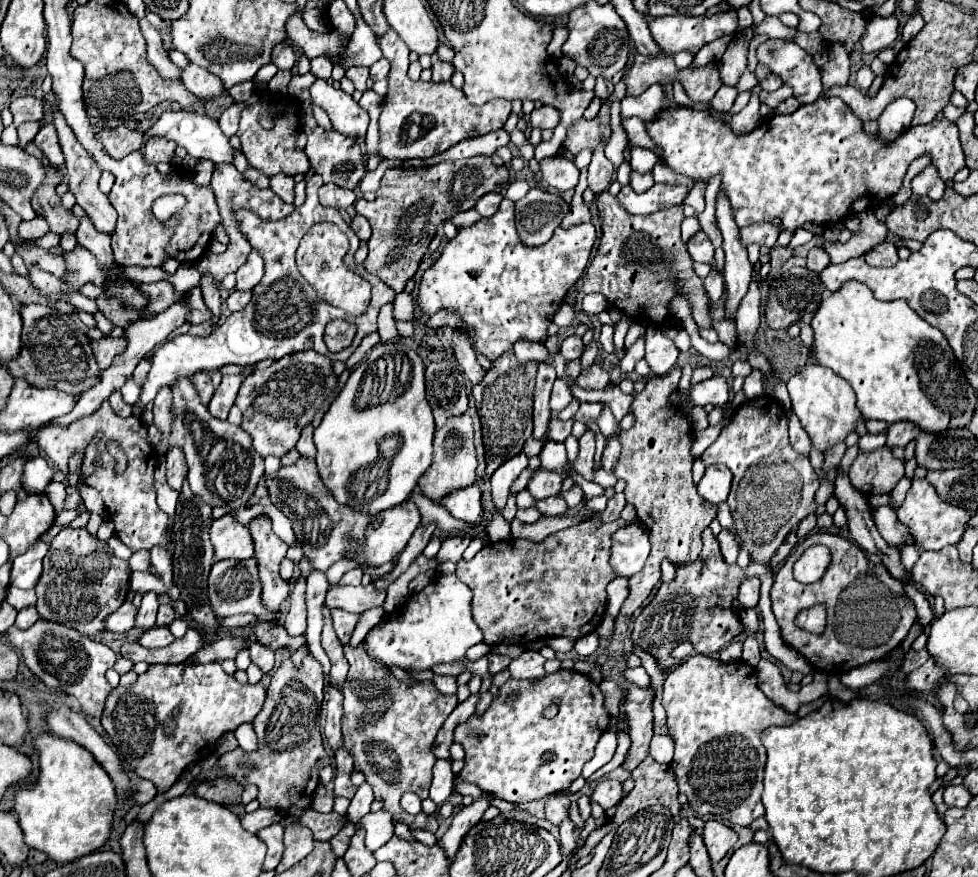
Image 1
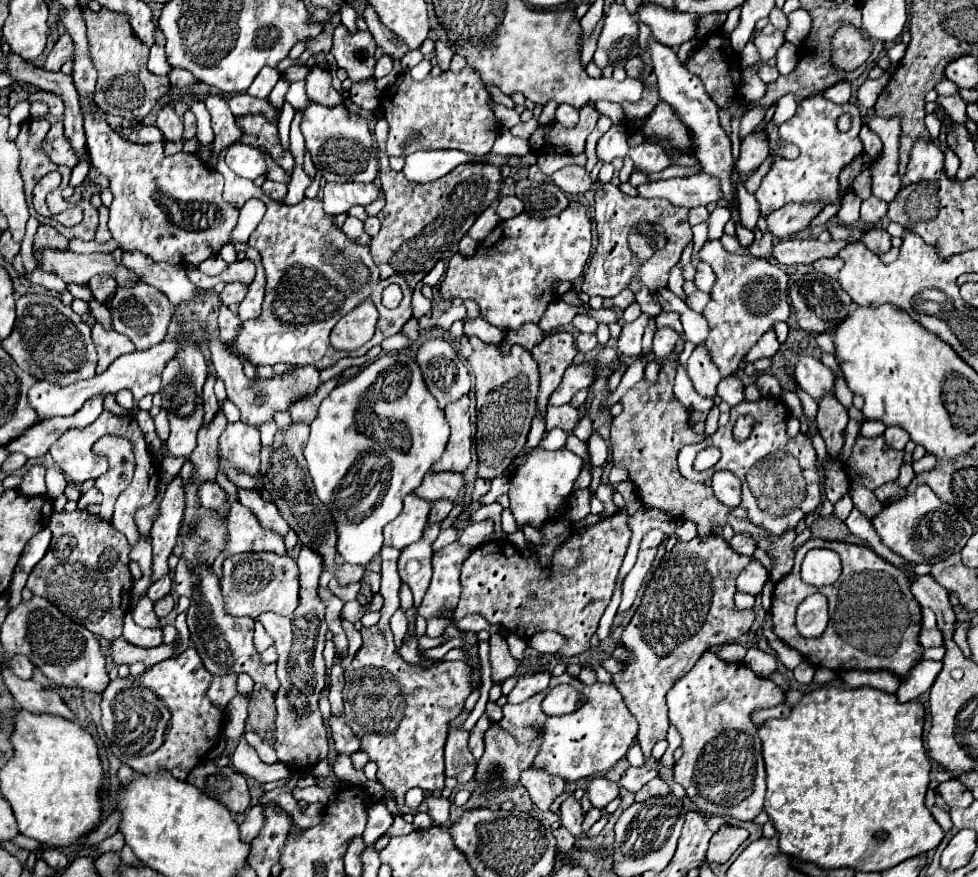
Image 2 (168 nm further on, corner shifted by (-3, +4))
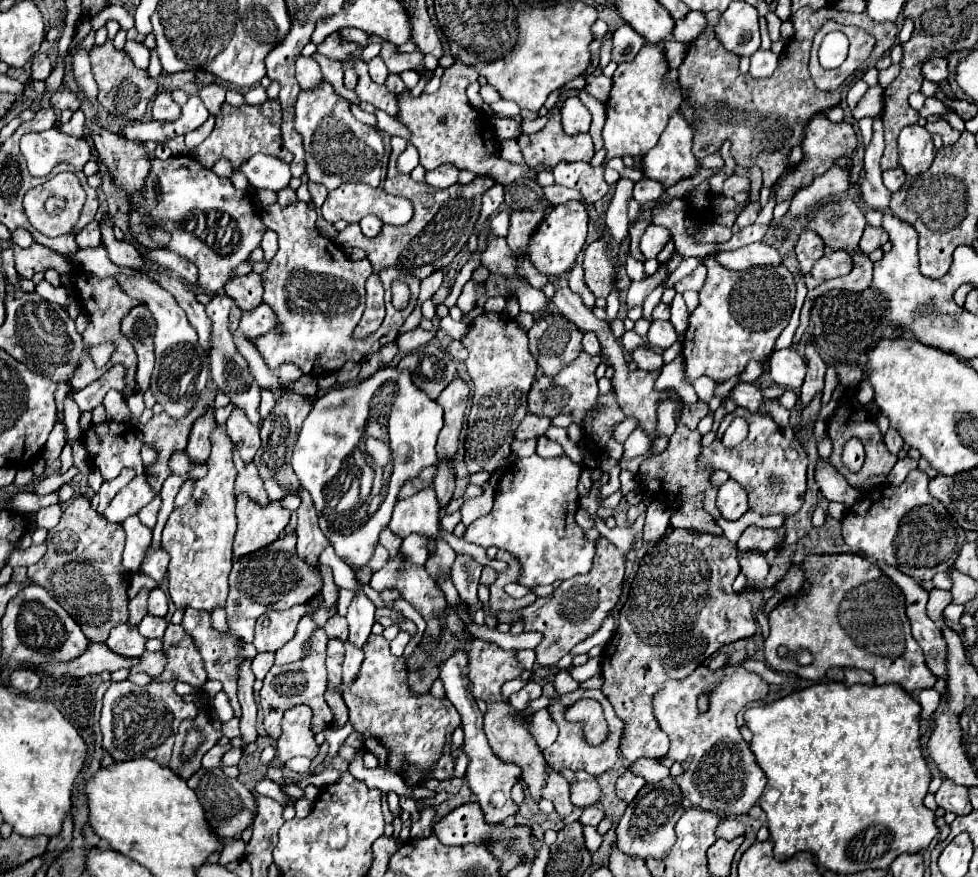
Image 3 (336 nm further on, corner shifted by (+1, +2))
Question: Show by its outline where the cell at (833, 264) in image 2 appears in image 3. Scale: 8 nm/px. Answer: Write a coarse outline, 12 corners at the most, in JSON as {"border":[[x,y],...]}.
{"border":[[833,252],[815,262],[811,276],[817,280],[849,274],[847,252]]}

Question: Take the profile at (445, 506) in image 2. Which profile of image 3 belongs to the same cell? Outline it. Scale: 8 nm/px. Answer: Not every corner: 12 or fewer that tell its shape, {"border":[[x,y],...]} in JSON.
{"border":[[437,462],[439,472],[433,482],[439,506],[453,498],[455,480],[445,462]]}

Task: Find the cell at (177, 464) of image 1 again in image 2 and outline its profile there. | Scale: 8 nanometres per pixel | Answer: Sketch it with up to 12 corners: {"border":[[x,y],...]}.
{"border":[[177,476],[151,528],[151,584],[169,572],[185,492]]}

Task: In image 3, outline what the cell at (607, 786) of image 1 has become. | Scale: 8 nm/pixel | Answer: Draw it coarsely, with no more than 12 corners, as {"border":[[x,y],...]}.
{"border":[[577,772],[571,802],[577,808],[595,806],[603,798],[597,778]]}

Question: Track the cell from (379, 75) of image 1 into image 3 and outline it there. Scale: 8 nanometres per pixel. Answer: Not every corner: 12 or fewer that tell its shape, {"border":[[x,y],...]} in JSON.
{"border":[[381,56],[369,62],[373,82],[385,84],[389,72]]}

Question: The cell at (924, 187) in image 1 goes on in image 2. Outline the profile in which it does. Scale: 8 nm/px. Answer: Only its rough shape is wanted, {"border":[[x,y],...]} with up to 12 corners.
{"border":[[933,140],[913,144],[909,182],[937,180],[943,152]]}

